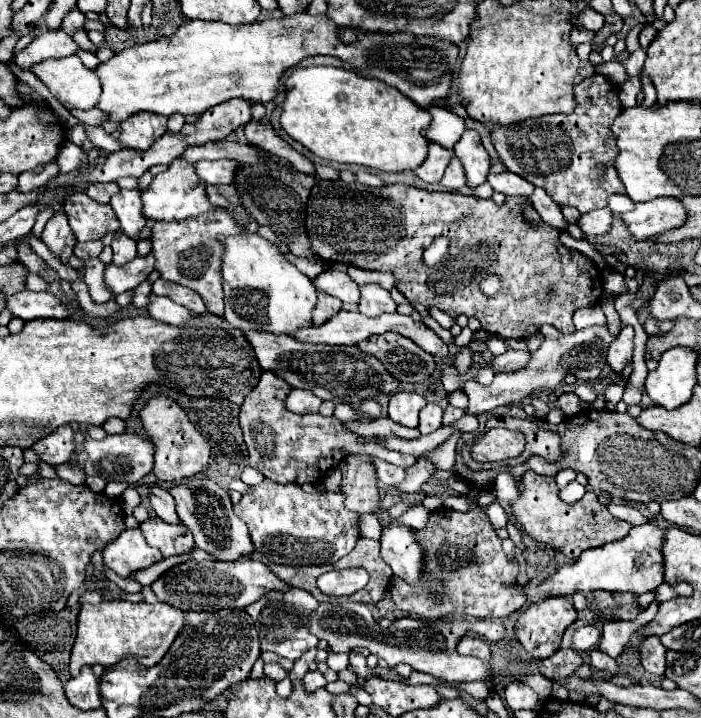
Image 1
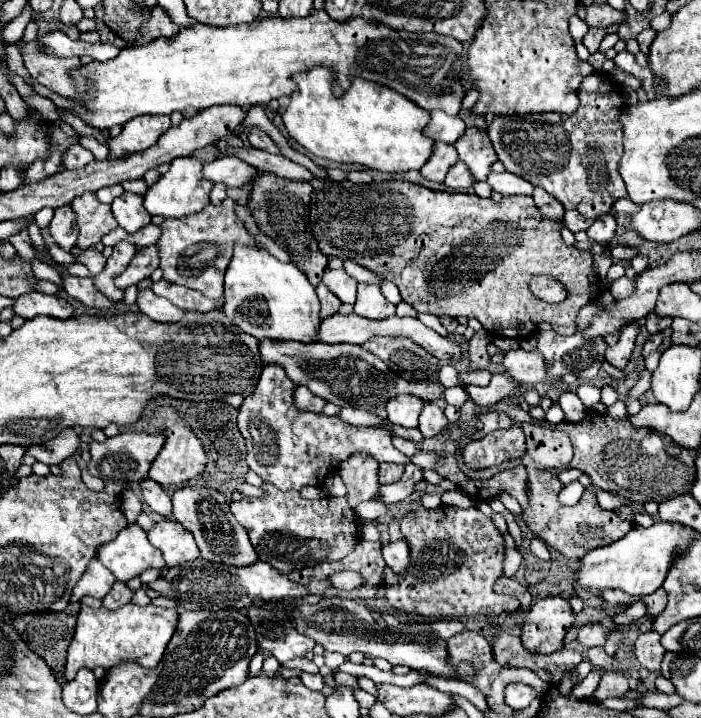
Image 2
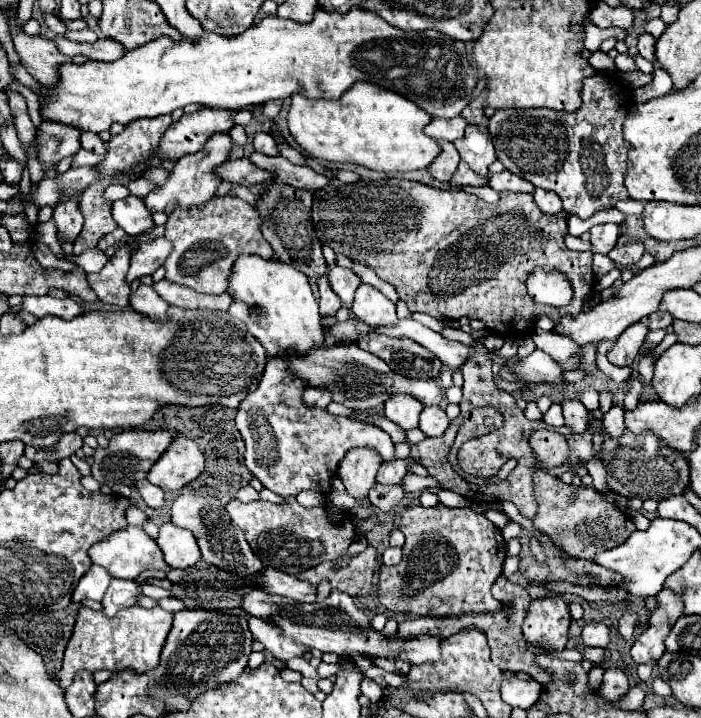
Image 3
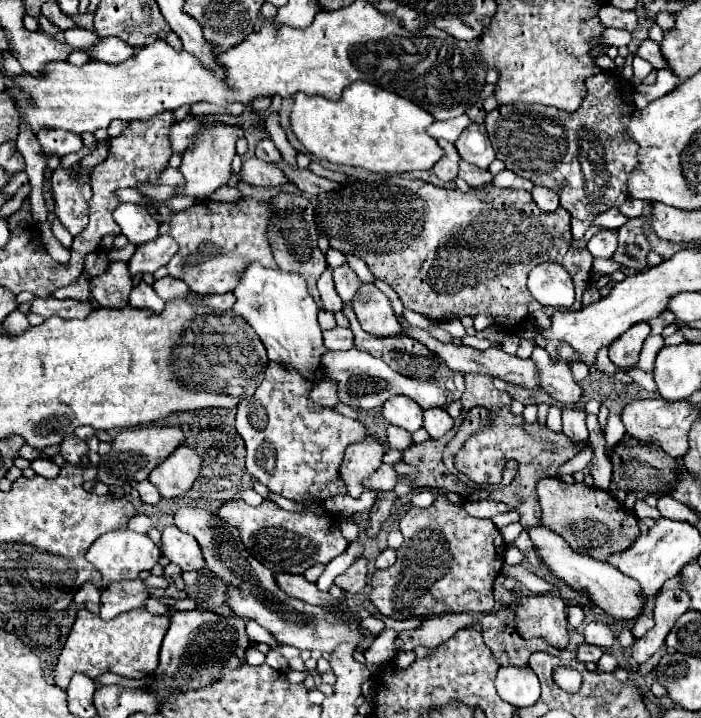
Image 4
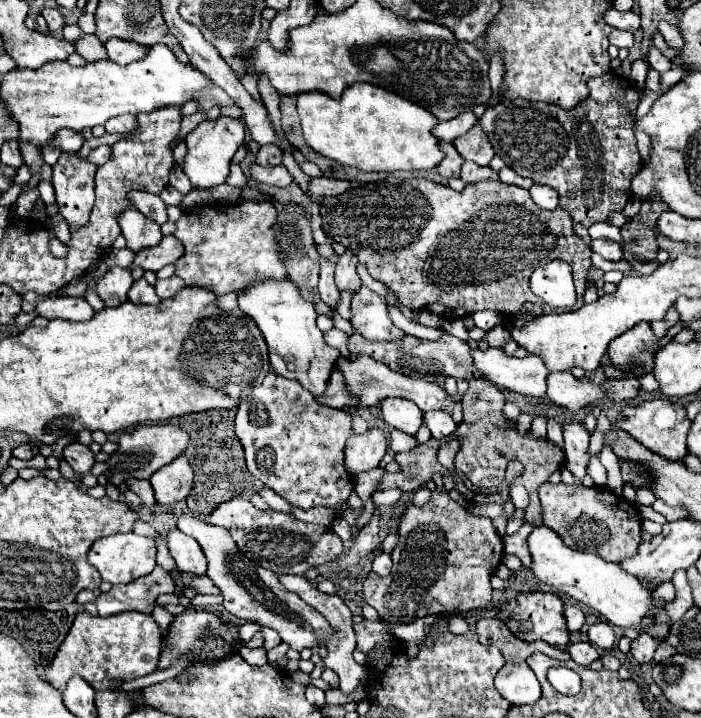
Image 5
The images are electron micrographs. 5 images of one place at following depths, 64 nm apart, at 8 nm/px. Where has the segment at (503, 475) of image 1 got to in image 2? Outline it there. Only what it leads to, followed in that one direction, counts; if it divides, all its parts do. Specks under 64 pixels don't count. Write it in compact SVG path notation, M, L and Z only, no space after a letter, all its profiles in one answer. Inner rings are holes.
M503 492L500 494L500 496L498 496L498 499L514 516L520 517L522 515L522 508L513 496L506 492Z

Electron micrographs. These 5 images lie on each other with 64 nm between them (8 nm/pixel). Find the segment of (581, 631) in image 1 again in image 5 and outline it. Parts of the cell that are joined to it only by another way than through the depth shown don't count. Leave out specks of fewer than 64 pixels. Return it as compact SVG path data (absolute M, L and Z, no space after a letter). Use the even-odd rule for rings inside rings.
M596 622L588 628L588 642L592 642L594 646L602 648L602 650L610 650L614 646L614 630L608 622Z

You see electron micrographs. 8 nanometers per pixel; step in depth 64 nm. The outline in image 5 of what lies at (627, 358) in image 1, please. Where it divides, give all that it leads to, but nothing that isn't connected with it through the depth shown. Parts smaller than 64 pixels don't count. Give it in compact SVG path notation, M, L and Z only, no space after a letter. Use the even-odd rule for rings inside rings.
M648 322L636 324L636 328L624 332L608 346L608 356L614 368L622 370L624 376L640 378L654 370L654 356L660 350L658 338L654 336Z

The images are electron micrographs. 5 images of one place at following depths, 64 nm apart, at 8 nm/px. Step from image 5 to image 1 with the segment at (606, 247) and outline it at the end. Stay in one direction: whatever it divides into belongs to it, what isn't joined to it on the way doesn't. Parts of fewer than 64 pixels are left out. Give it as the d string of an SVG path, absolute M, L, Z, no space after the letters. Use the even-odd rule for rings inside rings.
M610 208L590 212L590 216L582 216L582 218L580 218L580 228L582 228L588 236L608 234L610 228L612 228L612 212L610 212Z

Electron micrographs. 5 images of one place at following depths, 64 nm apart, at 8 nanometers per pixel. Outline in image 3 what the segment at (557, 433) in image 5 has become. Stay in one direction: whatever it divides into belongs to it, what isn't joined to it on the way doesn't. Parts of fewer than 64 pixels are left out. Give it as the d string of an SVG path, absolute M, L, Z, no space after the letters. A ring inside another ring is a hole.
M552 404L550 406L550 410L544 414L544 418L542 418L546 424L550 424L550 426L554 426L554 428L560 428L560 426L564 426L564 418L562 418L562 406L560 404Z

